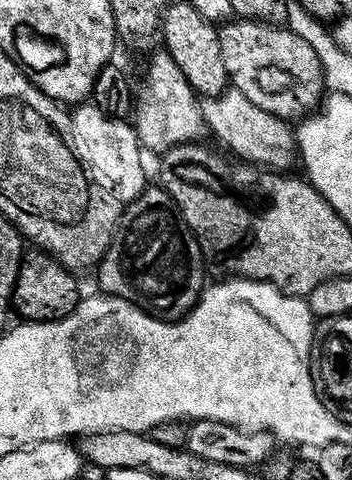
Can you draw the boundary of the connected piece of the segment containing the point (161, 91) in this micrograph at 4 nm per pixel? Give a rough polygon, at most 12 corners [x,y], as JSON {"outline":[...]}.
{"outline":[[163,48],[133,116],[159,156],[205,134],[200,99]]}

